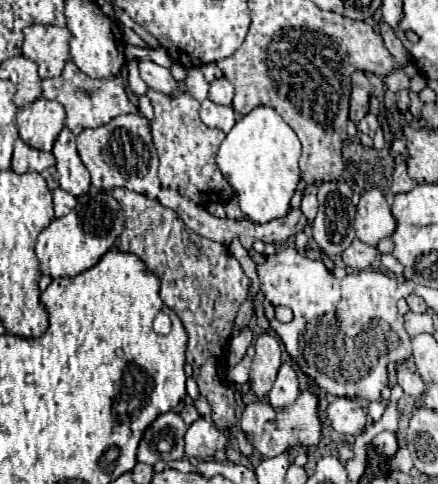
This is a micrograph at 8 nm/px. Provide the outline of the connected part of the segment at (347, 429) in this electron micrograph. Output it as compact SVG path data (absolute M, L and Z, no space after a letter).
M351 398L333 400L327 408L327 416L331 420L333 430L347 436L359 436L367 424L365 408Z

